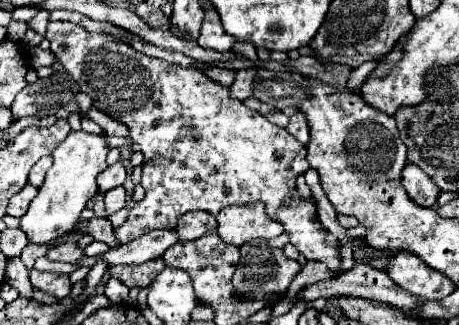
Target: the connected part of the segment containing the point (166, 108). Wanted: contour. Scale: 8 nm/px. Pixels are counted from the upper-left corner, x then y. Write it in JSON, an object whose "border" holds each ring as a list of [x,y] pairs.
{"border":[[[56,21],[48,23],[44,37],[50,41],[52,53],[58,57],[58,61],[80,85],[80,91],[92,99],[96,109],[124,123],[130,129],[128,139],[132,149],[142,151],[144,155],[142,187],[146,197],[130,209],[126,223],[114,231],[120,243],[130,243],[132,239],[154,229],[174,229],[176,221],[192,209],[218,215],[220,209],[228,205],[248,205],[260,201],[266,205],[266,213],[284,225],[286,233],[290,235],[290,243],[298,249],[298,253],[302,253],[306,259],[312,257],[314,261],[326,263],[334,275],[344,273],[340,247],[326,241],[328,231],[318,219],[314,195],[304,199],[296,189],[296,179],[310,169],[306,161],[306,147],[282,127],[248,109],[242,101],[232,99],[228,87],[210,81],[202,71],[184,69],[176,63],[140,55],[130,45],[114,41],[106,33],[88,33],[76,23]]]}

